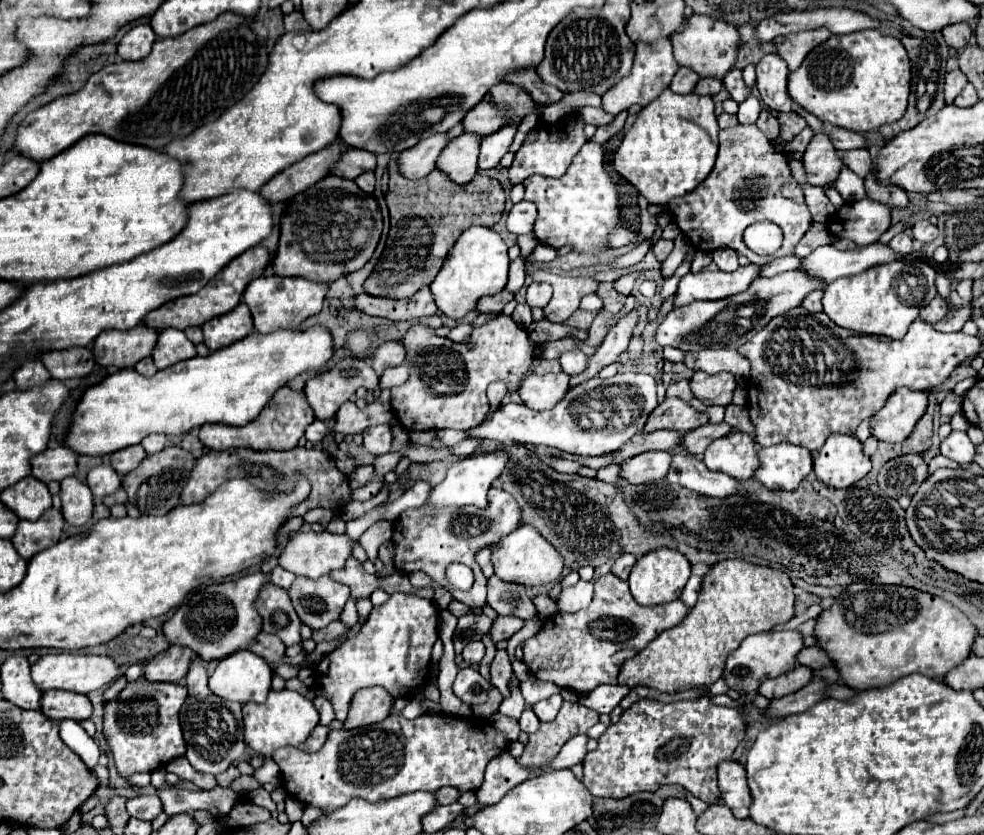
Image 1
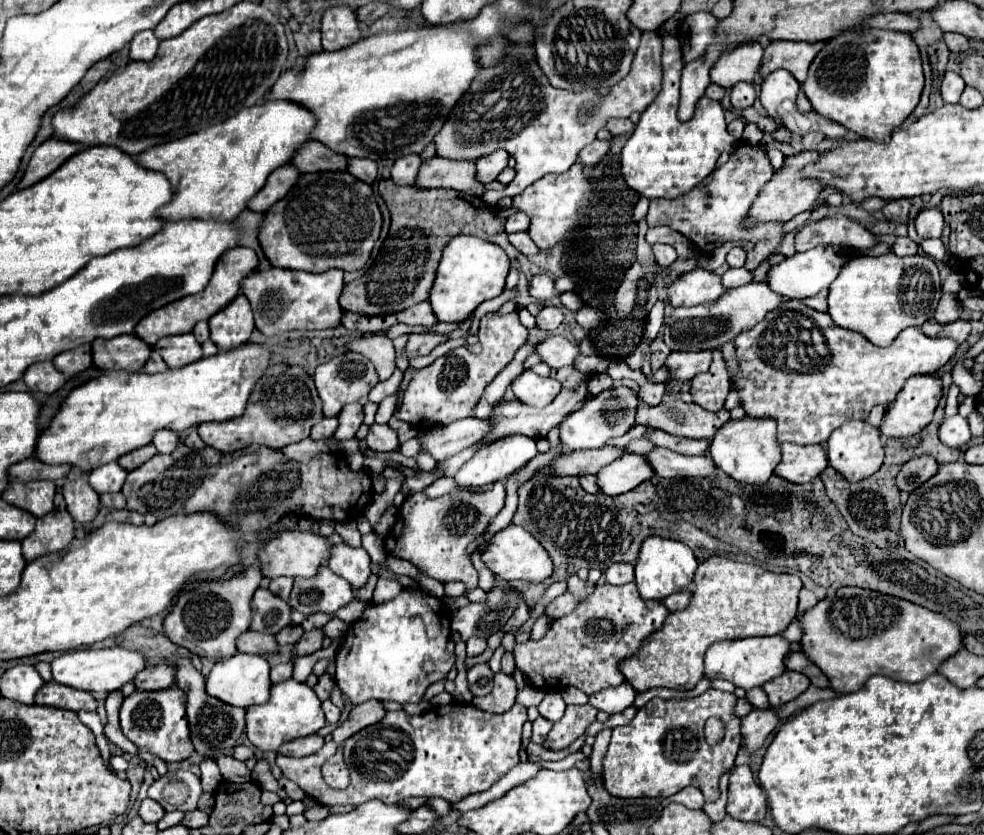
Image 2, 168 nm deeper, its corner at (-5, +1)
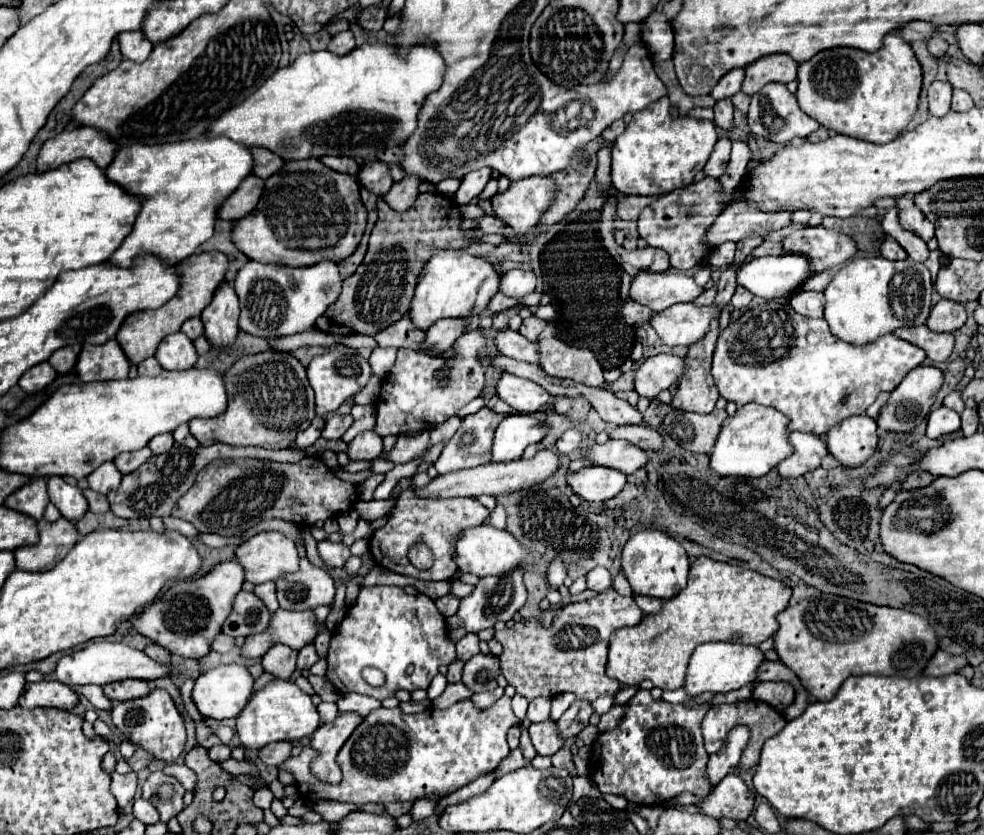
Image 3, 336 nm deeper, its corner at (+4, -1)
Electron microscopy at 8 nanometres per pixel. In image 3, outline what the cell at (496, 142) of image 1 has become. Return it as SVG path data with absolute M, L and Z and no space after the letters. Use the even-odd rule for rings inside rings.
M478 168L478 170L468 172L456 192L456 202L468 204L472 198L476 198L484 190L486 182L490 180L490 172L492 172L490 168Z

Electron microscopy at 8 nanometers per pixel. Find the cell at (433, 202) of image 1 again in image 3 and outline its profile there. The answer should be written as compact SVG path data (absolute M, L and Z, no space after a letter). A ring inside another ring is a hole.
M420 194L406 212L394 212L382 198L378 200L378 222L372 230L364 264L358 266L356 274L344 280L342 296L316 320L316 330L342 336L376 336L408 314L416 280L432 254L442 248L460 250L472 244L466 238L468 232L458 228L460 220L448 220L448 200L442 200L444 198L438 194Z

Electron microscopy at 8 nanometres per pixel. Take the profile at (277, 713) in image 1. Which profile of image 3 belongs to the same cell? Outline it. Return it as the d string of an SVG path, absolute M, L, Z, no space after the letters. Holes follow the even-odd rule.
M272 680L262 690L258 690L250 698L246 708L240 712L236 722L238 722L236 730L240 734L242 746L252 750L260 750L266 744L280 742L280 740L294 742L298 738L310 736L320 726L318 710L312 704L310 696L302 692L294 682L288 680Z

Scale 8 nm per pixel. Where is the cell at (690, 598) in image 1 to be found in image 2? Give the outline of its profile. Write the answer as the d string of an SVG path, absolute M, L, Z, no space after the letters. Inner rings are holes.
M677 592L677 594L671 594L671 596L667 596L665 600L663 600L663 604L671 610L671 612L675 612L675 610L685 610L687 606L689 606L689 602L691 602L691 592Z

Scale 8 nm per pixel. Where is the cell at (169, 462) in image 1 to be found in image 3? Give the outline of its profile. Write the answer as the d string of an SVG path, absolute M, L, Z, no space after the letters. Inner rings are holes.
M174 444L168 452L152 456L142 468L136 472L130 472L122 478L122 484L118 490L108 494L110 510L120 516L120 518L152 518L152 516L170 516L174 504L178 498L190 490L190 486L196 480L196 474L212 460L216 458L270 458L278 462L292 462L304 458L302 450L280 450L280 452L270 452L264 448L238 448L238 446L226 446L226 444L212 444L212 446L202 446L198 450L190 450L186 446Z

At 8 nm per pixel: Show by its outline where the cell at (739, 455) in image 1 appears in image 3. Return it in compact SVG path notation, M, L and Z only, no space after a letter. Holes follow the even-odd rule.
M744 404L736 410L734 416L726 418L722 432L716 440L716 446L710 454L710 466L720 476L764 476L784 458L794 452L794 446L788 442L788 424L790 418L770 406Z

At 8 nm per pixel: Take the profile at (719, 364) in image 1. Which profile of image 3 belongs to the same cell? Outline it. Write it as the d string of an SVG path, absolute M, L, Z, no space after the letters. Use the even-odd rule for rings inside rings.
M656 354L642 362L634 376L634 390L640 396L656 398L684 374L684 360L674 354Z

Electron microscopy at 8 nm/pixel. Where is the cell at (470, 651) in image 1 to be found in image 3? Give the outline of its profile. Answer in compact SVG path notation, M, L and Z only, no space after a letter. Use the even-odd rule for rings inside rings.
M466 634L462 640L456 642L456 658L462 662L468 662L474 654L478 654L478 636Z

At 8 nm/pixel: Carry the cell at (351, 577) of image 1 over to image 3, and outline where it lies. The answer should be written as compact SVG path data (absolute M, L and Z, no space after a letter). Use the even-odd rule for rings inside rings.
M322 540L316 544L318 546L318 554L324 560L324 564L332 566L332 568L342 568L346 558L350 558L350 550L346 544L342 542L330 542L330 540Z

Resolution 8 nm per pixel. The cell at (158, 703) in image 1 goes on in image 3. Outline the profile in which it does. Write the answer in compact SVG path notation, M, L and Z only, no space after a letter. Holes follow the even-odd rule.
M150 690L150 694L126 702L116 702L112 708L112 720L116 728L134 744L146 748L154 758L164 760L164 762L176 762L176 758L184 750L186 742L186 730L184 730L184 720L178 714L170 694L166 690Z

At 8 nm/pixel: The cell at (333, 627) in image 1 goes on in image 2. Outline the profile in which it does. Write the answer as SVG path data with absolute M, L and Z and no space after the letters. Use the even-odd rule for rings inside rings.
M315 628L315 630L311 630L311 632L305 632L305 634L301 636L301 640L295 644L295 654L297 654L297 656L313 654L315 650L321 648L323 638L325 638L323 628Z

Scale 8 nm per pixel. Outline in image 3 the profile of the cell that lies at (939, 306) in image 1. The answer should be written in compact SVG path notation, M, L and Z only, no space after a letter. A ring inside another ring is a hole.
M942 298L932 308L932 312L930 312L928 320L926 320L926 326L930 330L934 330L934 332L954 332L954 330L964 326L966 318L968 318L968 312L966 312L966 308L962 304Z

